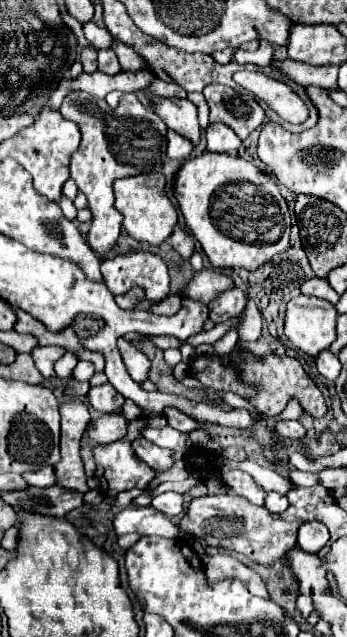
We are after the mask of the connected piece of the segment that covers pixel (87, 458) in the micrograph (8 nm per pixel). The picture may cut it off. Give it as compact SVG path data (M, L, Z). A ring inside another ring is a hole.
M116 412L116 414L102 414L100 418L96 418L96 420L90 422L88 430L82 436L82 448L80 448L88 478L96 470L92 450L98 444L116 442L120 436L126 436L126 428L128 428L128 422L126 422L126 418L120 412Z

